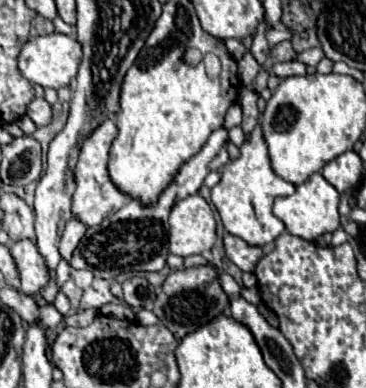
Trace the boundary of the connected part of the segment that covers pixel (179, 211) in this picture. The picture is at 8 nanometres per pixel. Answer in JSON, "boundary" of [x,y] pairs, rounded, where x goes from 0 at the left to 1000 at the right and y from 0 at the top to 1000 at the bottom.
{"boundary":[[[530,497],[464,544],[464,652],[514,662],[574,647],[590,626],[590,570],[574,528]]]}

